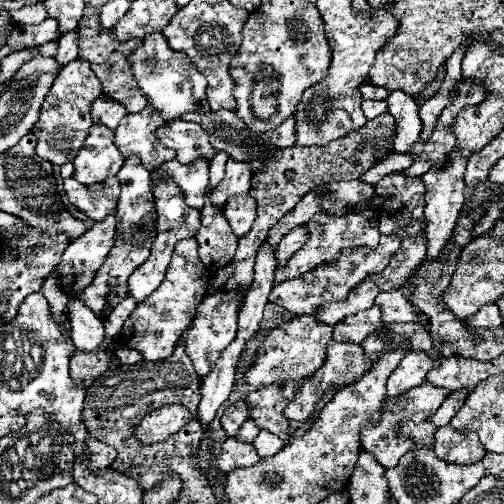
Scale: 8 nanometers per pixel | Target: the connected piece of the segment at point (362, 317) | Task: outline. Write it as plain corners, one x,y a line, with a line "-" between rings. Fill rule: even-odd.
372,306
364,312
346,316
340,320
340,324
334,326
334,340
338,342
364,342
372,332
380,330
382,318
380,318
380,306

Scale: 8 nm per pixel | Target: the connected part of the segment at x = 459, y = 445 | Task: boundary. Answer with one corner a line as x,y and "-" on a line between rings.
448,424
438,428
434,438
436,438
434,454
444,462
472,464
486,454
476,432
458,432

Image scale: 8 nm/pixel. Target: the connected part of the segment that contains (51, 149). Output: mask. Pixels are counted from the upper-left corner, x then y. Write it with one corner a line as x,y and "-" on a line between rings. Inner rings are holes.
72,60
72,64
64,66
42,104
36,128
32,128
32,134
38,138
36,154
56,166
74,162
94,124
90,116
90,106
100,96
102,96
100,80
96,80
94,72
88,68
88,64
84,64
84,60

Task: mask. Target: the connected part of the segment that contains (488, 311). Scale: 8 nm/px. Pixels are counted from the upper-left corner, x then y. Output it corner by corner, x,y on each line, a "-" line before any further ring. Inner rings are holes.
486,304
484,308
480,308
480,312
470,316
468,326
470,326
470,332
474,334
476,340
478,340
478,334
476,334
478,328
498,328
498,326
502,326
498,306
496,304

